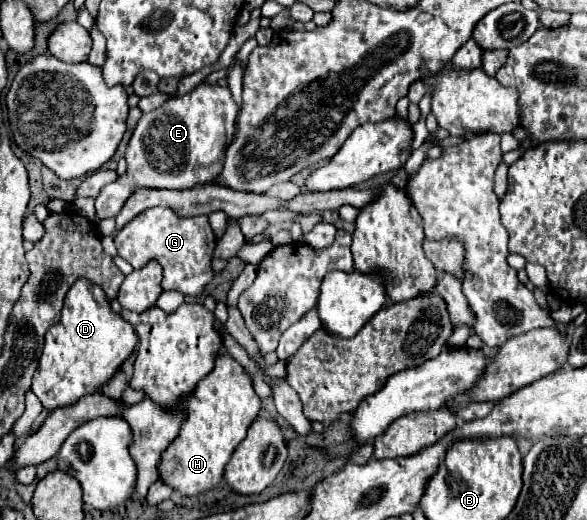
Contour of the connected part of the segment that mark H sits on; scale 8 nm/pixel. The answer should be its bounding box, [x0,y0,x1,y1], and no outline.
[159,352,261,496]

